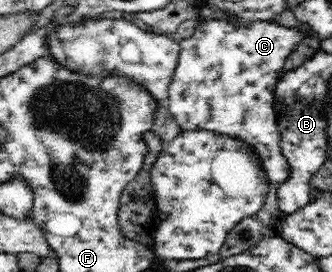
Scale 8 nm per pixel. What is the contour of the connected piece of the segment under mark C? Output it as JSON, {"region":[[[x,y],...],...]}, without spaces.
{"region":[[[225,19],[199,21],[193,35],[189,38],[182,39],[179,43],[180,54],[178,55],[178,62],[167,91],[167,99],[161,103],[161,106],[165,106],[167,110],[169,110],[174,121],[182,131],[204,129],[217,135],[243,140],[243,143],[247,144],[247,147],[251,148],[251,151],[255,152],[255,157],[256,159],[259,159],[259,163],[261,163],[261,168],[263,168],[263,173],[267,176],[267,180],[272,184],[282,184],[285,180],[290,179],[290,165],[287,163],[286,157],[282,154],[282,149],[280,148],[281,134],[279,126],[277,125],[278,119],[276,118],[274,109],[275,86],[278,83],[287,56],[294,51],[295,46],[305,37],[308,37],[307,34],[304,34],[297,28],[288,28],[277,22],[271,21],[255,21],[249,26],[234,25]]]}

